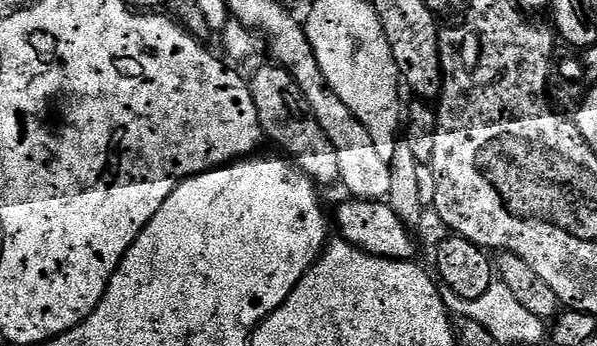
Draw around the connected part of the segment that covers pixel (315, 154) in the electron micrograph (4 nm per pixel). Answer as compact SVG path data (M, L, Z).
M269 65L260 67L255 72L254 79L251 77L248 82L248 88L252 92L250 101L256 104L263 135L269 141L271 138L280 149L287 150L282 152L289 155L294 165L313 179L319 187L337 187L342 177L340 160L336 157L336 148L332 148L332 140L324 136L324 128L320 128L310 105L306 103L306 97L298 81L283 66Z

